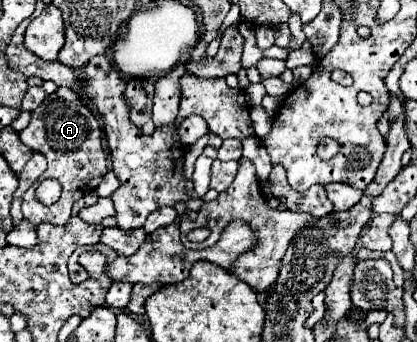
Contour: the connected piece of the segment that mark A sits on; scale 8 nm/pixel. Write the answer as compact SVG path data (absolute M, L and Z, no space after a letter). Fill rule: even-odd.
M59 87L53 95L47 95L47 99L33 111L31 123L27 129L19 133L19 139L33 151L43 153L49 161L49 167L45 171L45 179L53 177L59 179L63 185L61 199L53 205L43 205L35 197L35 189L31 187L25 193L23 199L23 215L27 221L39 225L39 223L51 223L51 225L65 225L71 217L71 207L77 199L85 197L87 193L95 191L103 175L107 173L107 155L101 145L101 129L97 117L91 113L91 109L81 101L77 93L71 89ZM45 119L49 119L49 129Z

